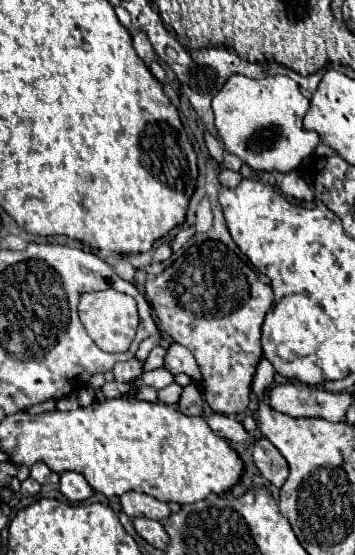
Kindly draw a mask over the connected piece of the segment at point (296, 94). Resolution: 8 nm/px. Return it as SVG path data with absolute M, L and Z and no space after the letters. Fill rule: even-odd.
M232 75L214 97L212 109L226 151L238 155L254 171L294 171L320 143L316 131L302 127L302 117L310 109L310 101L302 95L298 83L286 75L268 75L262 79Z

